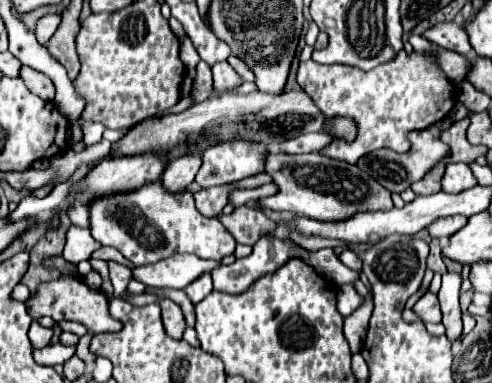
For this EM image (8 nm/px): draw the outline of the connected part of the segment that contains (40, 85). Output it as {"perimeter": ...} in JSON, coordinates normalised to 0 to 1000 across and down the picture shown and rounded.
{"perimeter":[[[43,172],[39,198],[51,209],[51,225],[55,225],[63,240],[71,240],[79,256],[87,256],[87,261],[108,261],[108,251],[112,251],[112,225],[108,225],[108,214],[104,214],[100,198],[67,183],[63,172]]]}

